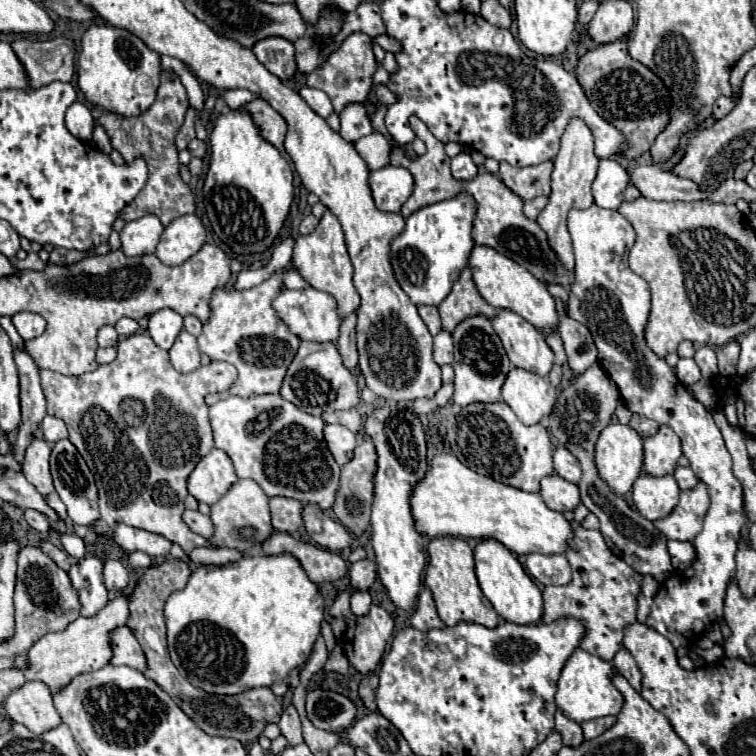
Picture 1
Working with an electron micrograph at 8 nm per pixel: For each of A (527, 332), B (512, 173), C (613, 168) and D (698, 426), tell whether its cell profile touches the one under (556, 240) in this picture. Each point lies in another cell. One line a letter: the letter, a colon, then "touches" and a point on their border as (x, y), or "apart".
A: apart
B: touches (550, 178)
C: touches (593, 181)
D: touches (570, 234)

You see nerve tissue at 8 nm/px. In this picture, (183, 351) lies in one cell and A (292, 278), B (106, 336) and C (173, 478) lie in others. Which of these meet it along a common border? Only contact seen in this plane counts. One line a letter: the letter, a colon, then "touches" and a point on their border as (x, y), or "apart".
A: apart
B: apart
C: touches (177, 369)

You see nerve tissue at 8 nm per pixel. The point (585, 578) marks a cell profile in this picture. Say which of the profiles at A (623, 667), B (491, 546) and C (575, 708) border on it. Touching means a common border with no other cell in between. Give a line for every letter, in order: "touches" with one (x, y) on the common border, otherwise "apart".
A: touches (616, 653)
B: touches (543, 607)
C: touches (595, 655)

